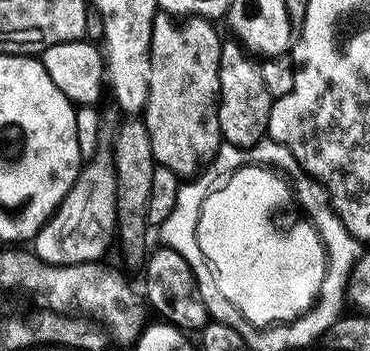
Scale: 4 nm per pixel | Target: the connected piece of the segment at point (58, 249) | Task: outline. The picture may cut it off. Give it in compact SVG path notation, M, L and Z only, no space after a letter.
M100 148L81 165L80 174L74 180L70 192L62 200L62 204L56 207L48 223L36 233L34 239L34 252L43 262L49 262L52 266L69 266L70 264L82 264L83 262L99 262L105 256L108 245L113 245L116 238L116 169L112 159L112 151L108 148Z

